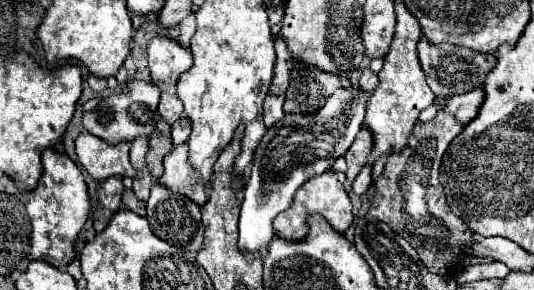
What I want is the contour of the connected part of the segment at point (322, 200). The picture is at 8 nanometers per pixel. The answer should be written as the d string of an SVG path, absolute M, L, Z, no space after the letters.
M326 171L324 175L318 175L316 179L308 179L308 183L304 183L304 187L300 187L292 207L284 213L280 213L276 217L276 233L280 239L284 241L302 241L308 235L308 217L312 213L322 215L338 233L344 233L350 225L352 225L352 203L348 193L344 191L344 173L334 173L334 171Z

